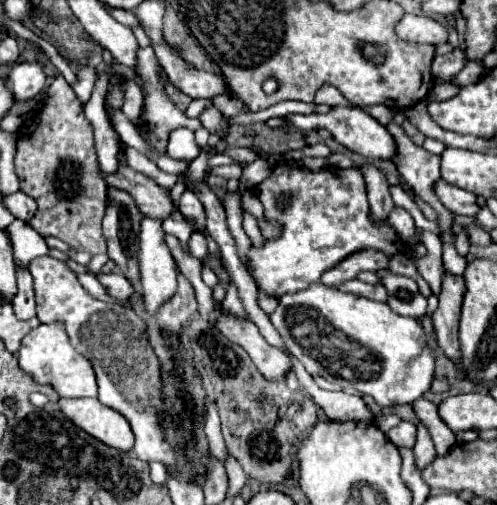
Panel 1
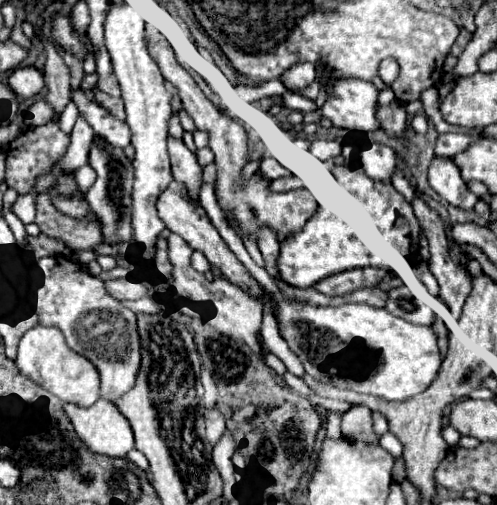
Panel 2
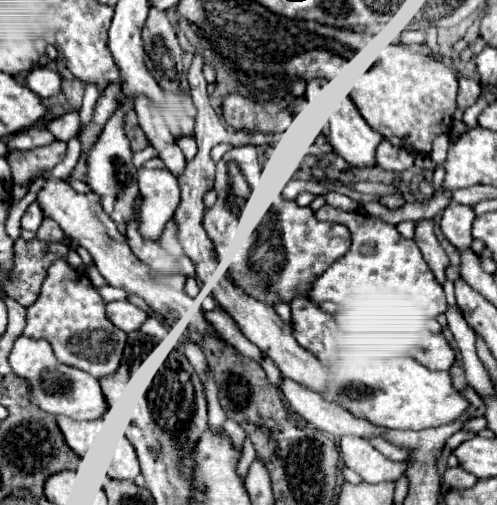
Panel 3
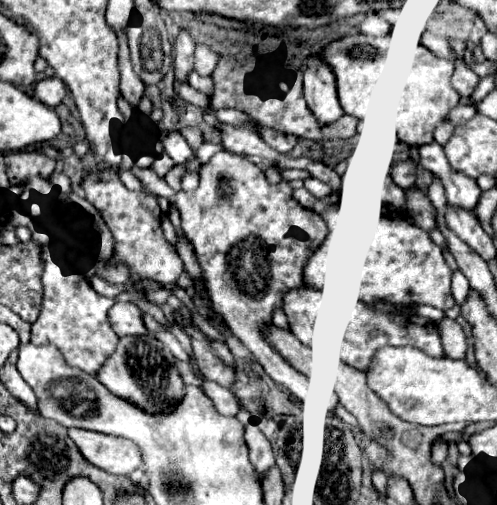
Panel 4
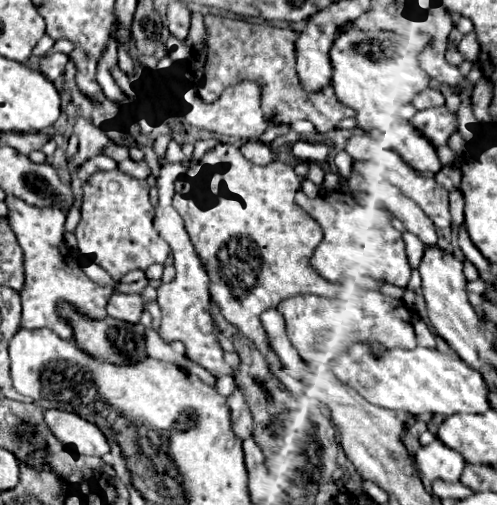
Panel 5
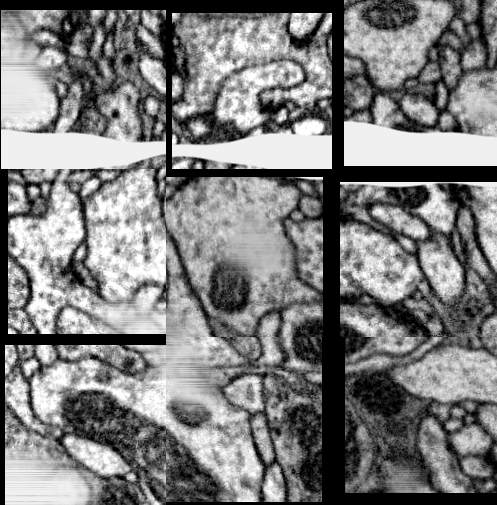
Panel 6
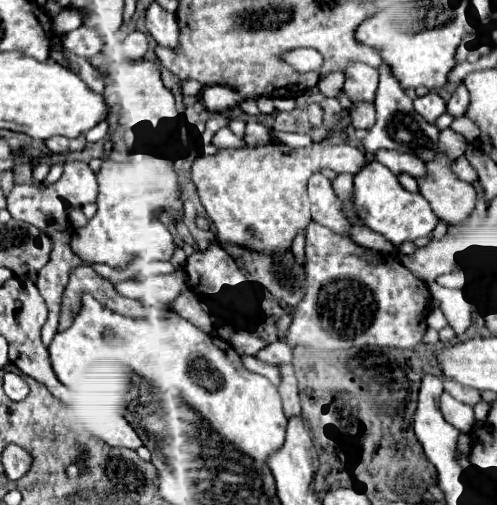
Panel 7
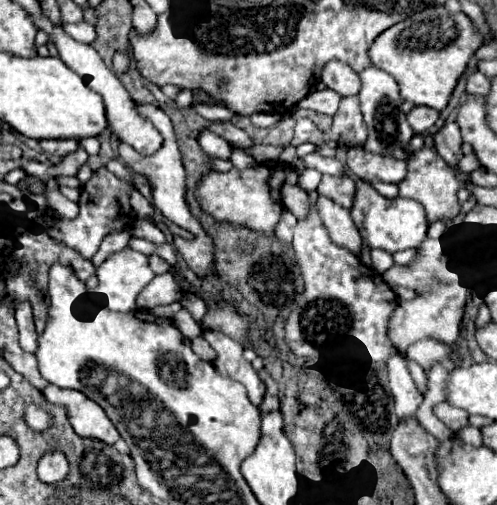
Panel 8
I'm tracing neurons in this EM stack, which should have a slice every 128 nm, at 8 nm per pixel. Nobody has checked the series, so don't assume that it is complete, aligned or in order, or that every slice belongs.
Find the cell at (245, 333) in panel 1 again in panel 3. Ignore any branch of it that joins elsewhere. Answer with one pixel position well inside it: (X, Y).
(81, 217)

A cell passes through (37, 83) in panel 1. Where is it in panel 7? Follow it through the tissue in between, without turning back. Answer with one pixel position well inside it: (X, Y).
(82, 41)

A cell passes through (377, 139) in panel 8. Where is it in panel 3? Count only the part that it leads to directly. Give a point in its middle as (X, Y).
(470, 264)

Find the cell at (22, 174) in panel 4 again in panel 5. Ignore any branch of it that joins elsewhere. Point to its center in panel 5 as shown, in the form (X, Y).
(26, 144)

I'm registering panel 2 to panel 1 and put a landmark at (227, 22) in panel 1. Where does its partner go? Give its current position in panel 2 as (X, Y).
(230, 18)

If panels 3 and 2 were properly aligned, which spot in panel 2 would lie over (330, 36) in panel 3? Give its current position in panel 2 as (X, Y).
(328, 0)

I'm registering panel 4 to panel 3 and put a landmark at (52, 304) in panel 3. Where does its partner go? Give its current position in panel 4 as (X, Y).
(51, 314)

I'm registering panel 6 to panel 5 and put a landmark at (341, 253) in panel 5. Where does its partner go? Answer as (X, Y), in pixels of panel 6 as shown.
(346, 269)

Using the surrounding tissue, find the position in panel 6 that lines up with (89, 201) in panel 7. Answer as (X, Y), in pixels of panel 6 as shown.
(75, 231)

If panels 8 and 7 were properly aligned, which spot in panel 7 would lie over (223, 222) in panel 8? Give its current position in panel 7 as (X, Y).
(238, 211)

